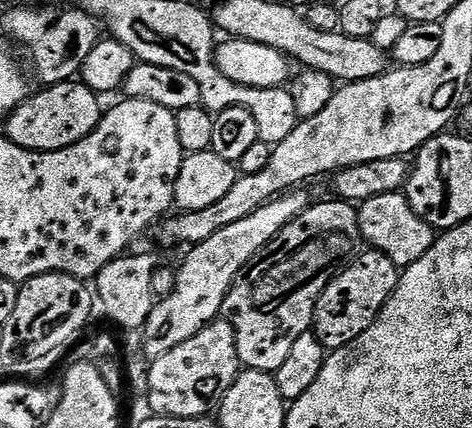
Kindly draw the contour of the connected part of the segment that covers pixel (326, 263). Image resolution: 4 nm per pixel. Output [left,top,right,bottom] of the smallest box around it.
[220,200,363,374]

